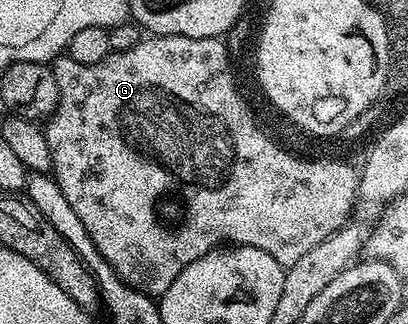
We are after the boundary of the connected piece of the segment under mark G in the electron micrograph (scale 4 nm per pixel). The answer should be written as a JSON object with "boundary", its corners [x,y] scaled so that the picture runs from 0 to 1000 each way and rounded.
{"boundary":[[[380,105],[348,117],[316,151],[297,160],[272,157],[238,198],[206,201],[164,167],[150,167],[125,201],[147,293],[142,327],[105,386],[108,423],[123,451],[125,540],[152,586],[152,599],[162,599],[162,623],[172,623],[172,639],[191,660],[201,698],[211,698],[213,719],[230,741],[230,759],[240,759],[240,784],[260,796],[260,809],[306,873],[328,895],[355,901],[360,914],[375,920],[400,914],[417,870],[426,870],[426,858],[436,858],[436,846],[446,846],[446,833],[456,833],[466,809],[542,759],[630,765],[662,784],[662,796],[672,796],[672,809],[681,809],[701,833],[721,821],[721,809],[730,809],[740,784],[770,772],[779,747],[809,735],[809,722],[828,713],[858,676],[870,639],[873,608],[863,602],[870,559],[853,519],[794,506],[784,488],[755,494],[743,478],[718,494],[723,466],[696,451],[679,466],[657,441],[657,429],[647,432],[640,420],[647,395],[635,380],[627,383],[625,364],[618,361],[618,346],[608,336],[586,265],[578,262],[569,207],[574,198],[559,170],[556,133],[542,114],[456,117]]]}

